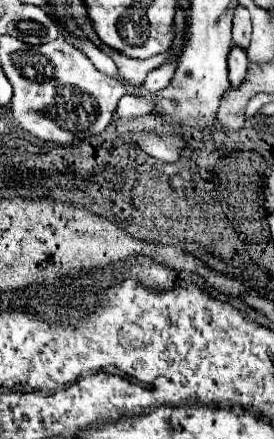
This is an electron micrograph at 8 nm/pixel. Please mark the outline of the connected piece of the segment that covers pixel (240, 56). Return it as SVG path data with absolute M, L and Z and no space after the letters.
M233 47L229 55L229 81L233 87L239 87L243 83L243 79L247 77L247 69L249 69L249 61L245 51Z

